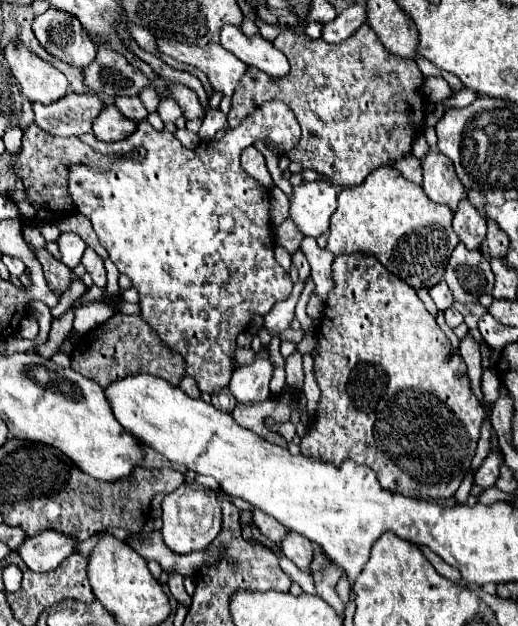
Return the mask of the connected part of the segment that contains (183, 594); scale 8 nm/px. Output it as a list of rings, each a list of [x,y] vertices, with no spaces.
[[[176,574],[170,576],[170,580],[168,580],[170,592],[172,592],[172,596],[174,596],[184,608],[190,608],[190,606],[192,606],[192,598],[190,598],[188,592],[184,590],[184,582],[182,582],[182,580],[184,580],[184,578],[178,578]]]

